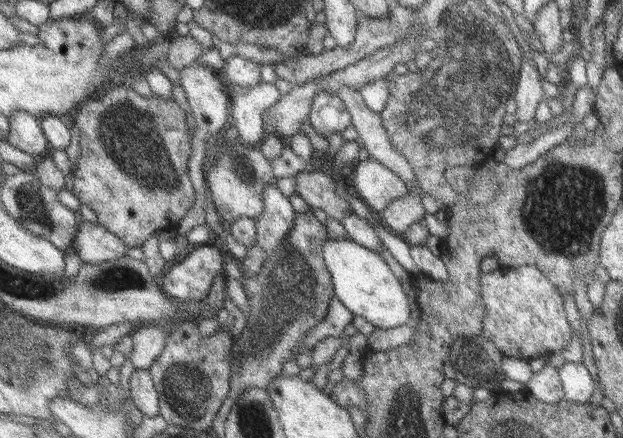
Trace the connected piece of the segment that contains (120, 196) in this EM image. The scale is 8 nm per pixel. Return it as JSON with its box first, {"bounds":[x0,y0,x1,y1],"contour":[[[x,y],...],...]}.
{"bounds":[69,85,194,248],"contour":[[[112,85],[106,90],[106,96],[100,100],[88,99],[72,112],[73,126],[79,137],[79,154],[72,174],[72,188],[69,192],[77,198],[84,206],[88,206],[96,215],[98,224],[102,225],[108,232],[117,236],[127,247],[141,248],[142,243],[153,236],[157,229],[172,230],[177,222],[190,209],[194,202],[194,190],[188,178],[187,159],[191,148],[191,138],[188,137],[188,126],[186,125],[186,114],[178,107],[173,99],[162,99],[162,97],[152,96],[142,97],[129,89],[126,85]]]}

